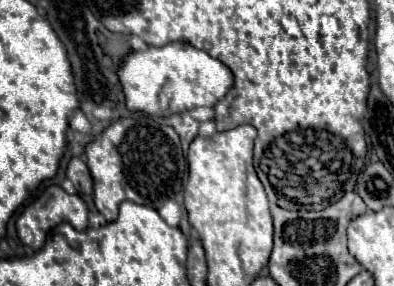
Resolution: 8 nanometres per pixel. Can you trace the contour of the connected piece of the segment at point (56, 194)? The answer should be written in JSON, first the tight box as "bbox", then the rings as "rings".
{"bbox":[16,186,88,250],"rings":[[[50,186],[42,196],[38,196],[16,220],[18,236],[32,250],[42,248],[46,232],[60,222],[72,224],[76,230],[88,226],[88,208],[78,194],[68,194],[60,186]]]}

